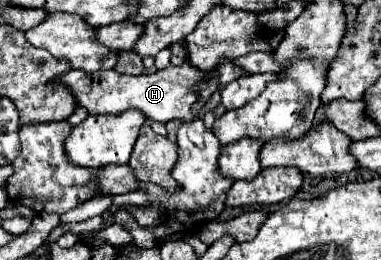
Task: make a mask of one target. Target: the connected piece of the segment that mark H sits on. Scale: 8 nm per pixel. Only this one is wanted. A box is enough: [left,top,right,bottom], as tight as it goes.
[58,64,210,122]

